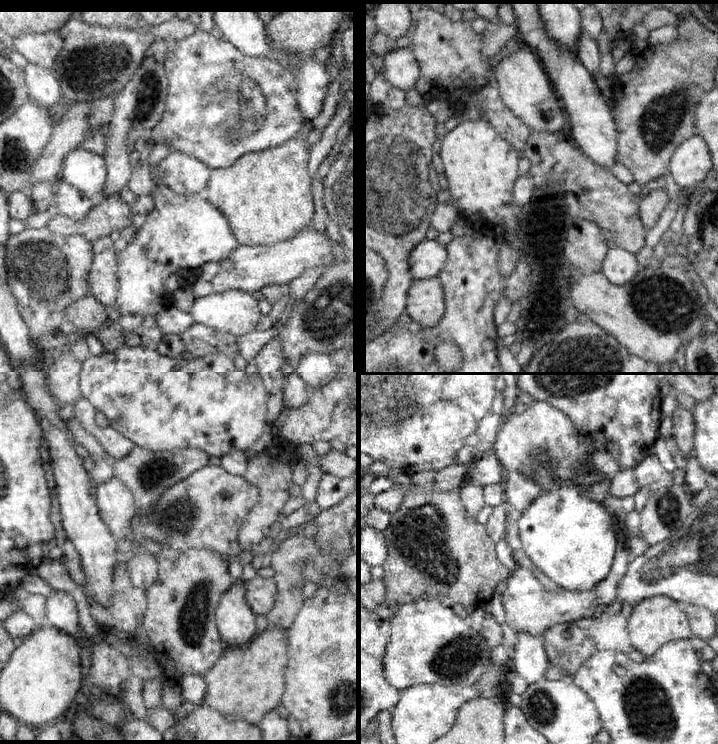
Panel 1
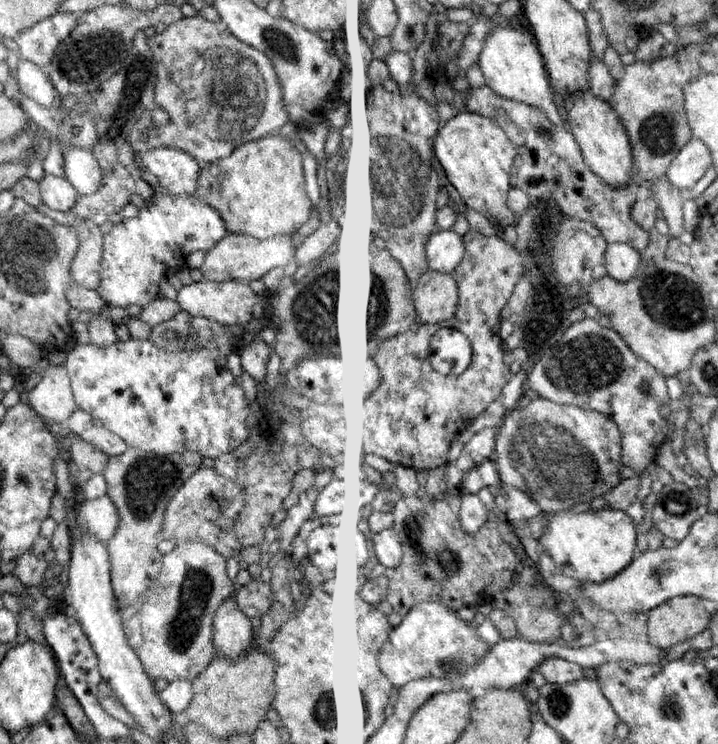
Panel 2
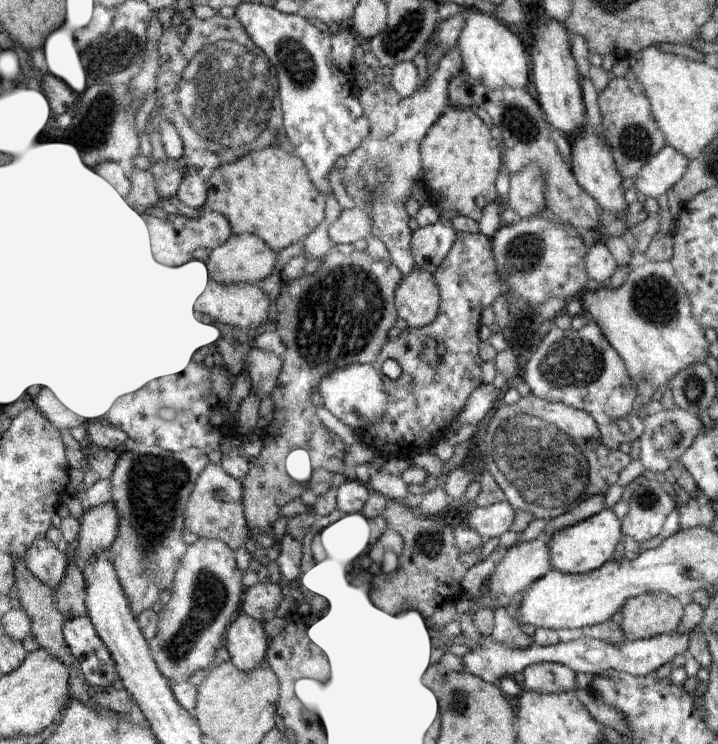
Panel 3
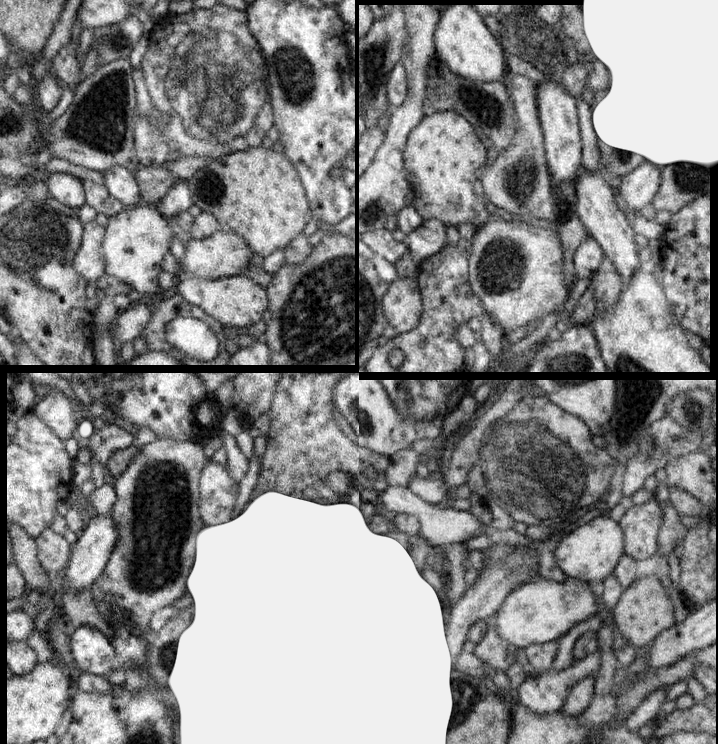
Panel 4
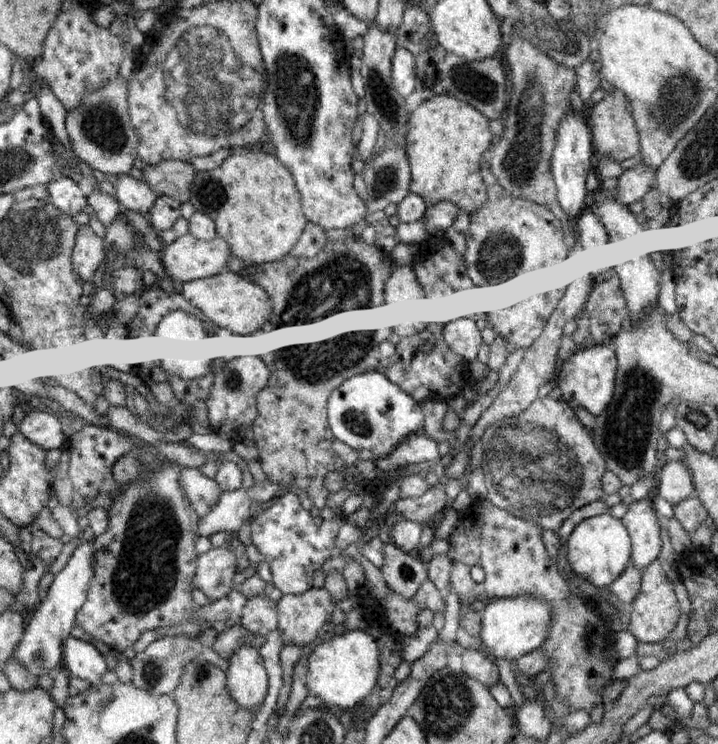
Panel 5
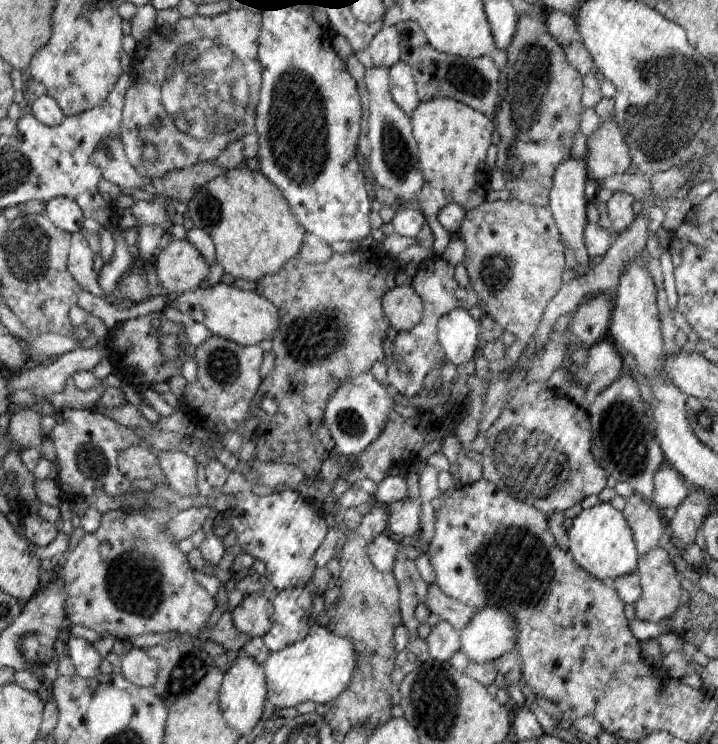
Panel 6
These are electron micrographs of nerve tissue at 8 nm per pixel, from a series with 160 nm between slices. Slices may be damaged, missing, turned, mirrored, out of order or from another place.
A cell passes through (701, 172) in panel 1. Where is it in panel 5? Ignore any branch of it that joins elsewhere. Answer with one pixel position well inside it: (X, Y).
(631, 187)

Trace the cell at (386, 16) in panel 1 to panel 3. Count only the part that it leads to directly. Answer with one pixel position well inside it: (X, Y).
(370, 21)

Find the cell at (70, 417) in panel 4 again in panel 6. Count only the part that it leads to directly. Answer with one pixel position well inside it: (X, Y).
(25, 429)

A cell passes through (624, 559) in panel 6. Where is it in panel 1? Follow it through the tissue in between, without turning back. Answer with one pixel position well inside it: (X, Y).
(570, 539)

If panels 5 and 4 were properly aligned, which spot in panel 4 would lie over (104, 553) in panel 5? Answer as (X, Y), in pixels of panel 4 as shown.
(109, 544)

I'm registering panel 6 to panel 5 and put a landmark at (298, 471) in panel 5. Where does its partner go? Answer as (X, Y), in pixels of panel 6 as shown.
(297, 466)

